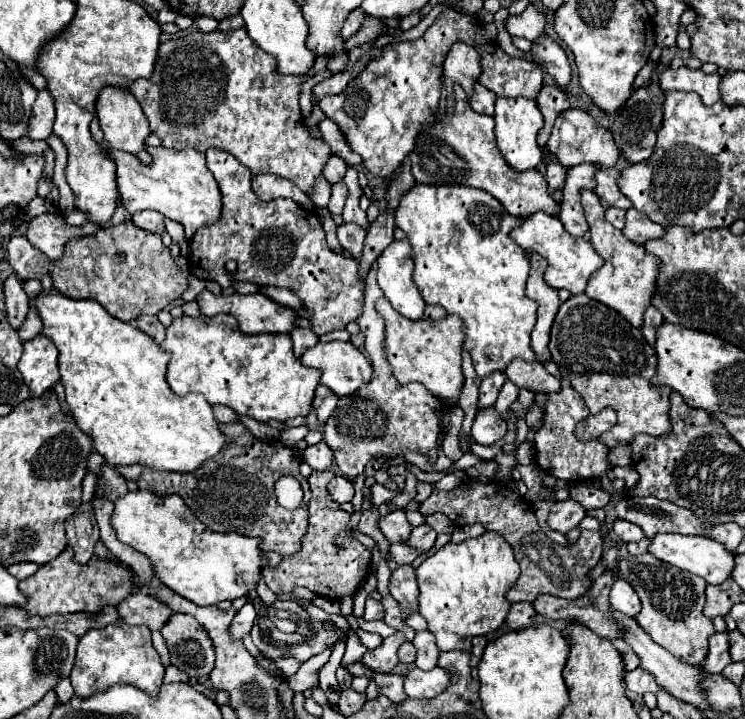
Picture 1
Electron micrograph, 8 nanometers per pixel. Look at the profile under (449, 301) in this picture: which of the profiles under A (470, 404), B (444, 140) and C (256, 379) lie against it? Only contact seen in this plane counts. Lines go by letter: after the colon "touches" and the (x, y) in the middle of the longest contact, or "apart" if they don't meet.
A: touches (472, 362)
B: touches (476, 188)
C: apart

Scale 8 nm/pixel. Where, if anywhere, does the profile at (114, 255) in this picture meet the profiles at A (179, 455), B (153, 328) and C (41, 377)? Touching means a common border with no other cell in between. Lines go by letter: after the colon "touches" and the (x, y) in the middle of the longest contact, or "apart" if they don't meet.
A: touches (96, 302)
B: touches (145, 314)
C: apart

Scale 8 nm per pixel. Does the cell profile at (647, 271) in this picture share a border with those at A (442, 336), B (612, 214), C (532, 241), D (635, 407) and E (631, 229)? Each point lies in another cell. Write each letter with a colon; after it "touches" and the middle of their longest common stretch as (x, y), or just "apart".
A: apart
B: touches (610, 222)
C: touches (597, 268)
D: touches (612, 308)
E: touches (630, 240)

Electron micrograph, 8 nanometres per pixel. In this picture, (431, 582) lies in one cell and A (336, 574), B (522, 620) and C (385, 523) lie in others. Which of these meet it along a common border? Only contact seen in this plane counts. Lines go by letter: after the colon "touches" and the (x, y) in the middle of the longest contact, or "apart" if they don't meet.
A: apart
B: touches (508, 612)
C: apart

